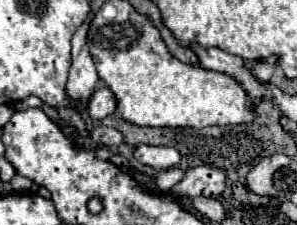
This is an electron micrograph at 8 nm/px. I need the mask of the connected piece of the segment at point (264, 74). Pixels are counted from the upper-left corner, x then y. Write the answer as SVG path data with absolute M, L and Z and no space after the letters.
M269 57L269 59L257 61L257 63L247 63L247 65L249 65L249 69L255 73L255 77L265 83L265 81L271 79L271 73L273 73L273 69L275 69L275 61L277 61L277 57Z

